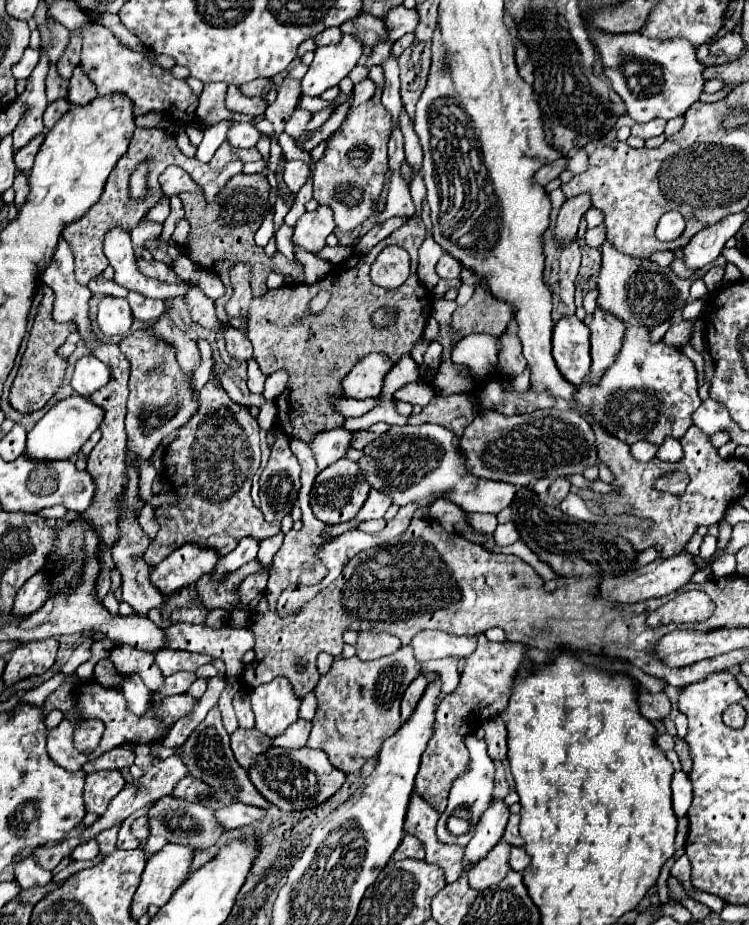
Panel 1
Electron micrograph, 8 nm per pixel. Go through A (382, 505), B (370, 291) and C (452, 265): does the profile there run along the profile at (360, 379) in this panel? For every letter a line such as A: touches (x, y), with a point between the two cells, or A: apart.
A: apart
B: touches (359, 362)
C: apart

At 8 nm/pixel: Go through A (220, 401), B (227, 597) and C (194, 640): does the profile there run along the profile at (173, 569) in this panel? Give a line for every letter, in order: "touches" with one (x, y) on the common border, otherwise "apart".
A: touches (188, 543)
B: touches (202, 575)
C: apart

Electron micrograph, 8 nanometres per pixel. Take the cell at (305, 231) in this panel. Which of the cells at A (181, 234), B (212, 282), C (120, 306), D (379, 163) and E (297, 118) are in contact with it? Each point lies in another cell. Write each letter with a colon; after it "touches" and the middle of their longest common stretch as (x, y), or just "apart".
A: apart
B: apart
C: apart
D: touches (332, 213)
E: apart

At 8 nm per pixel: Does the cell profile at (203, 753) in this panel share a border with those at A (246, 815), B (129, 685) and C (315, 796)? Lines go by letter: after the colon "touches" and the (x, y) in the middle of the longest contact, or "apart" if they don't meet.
A: touches (250, 804)
B: apart
C: touches (255, 787)

